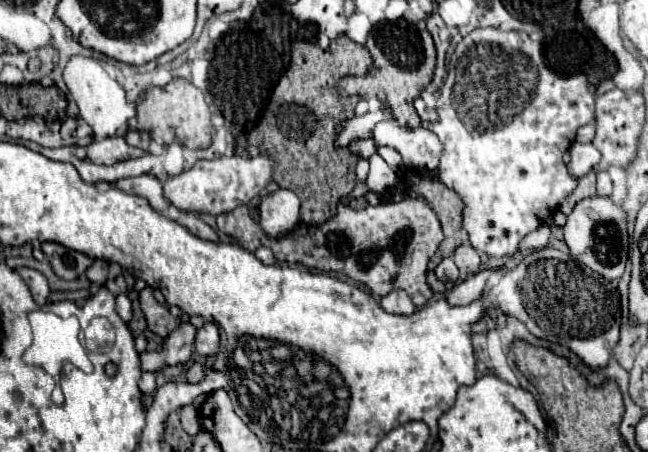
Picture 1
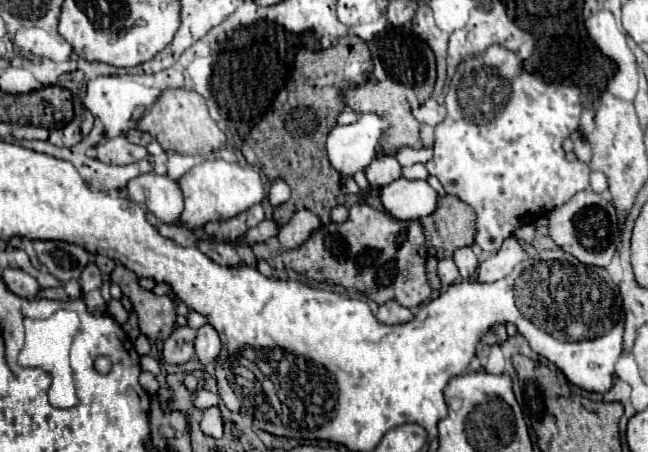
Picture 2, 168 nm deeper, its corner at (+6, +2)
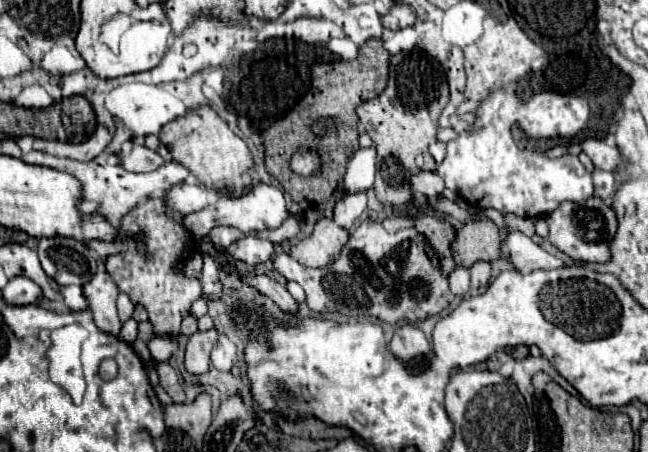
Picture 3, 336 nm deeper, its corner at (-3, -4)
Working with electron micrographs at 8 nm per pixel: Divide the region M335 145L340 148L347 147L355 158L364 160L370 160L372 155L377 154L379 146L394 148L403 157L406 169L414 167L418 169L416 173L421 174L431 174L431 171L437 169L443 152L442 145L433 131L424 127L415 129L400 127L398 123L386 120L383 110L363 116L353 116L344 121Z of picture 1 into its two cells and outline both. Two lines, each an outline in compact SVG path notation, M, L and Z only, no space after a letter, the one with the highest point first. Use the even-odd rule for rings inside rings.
M383 110L347 119L341 125L339 137L335 145L340 148L346 148L352 139L370 137L375 125L379 123L379 120L383 119L385 119Z
M386 119L379 120L379 123L373 128L370 137L352 139L348 143L347 148L355 158L370 160L372 155L377 154L377 148L379 146L394 148L403 157L406 169L414 167L414 169L418 169L416 173L421 174L431 174L431 171L437 169L443 152L438 137L430 129L425 129L424 127L415 129L400 127L398 123Z

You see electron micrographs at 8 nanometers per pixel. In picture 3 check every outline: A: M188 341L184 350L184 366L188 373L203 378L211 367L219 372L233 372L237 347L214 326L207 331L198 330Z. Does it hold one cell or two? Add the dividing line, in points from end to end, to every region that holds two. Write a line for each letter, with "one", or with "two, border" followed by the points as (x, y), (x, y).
A: two, border (220, 334), (209, 354), (209, 360), (213, 366)

